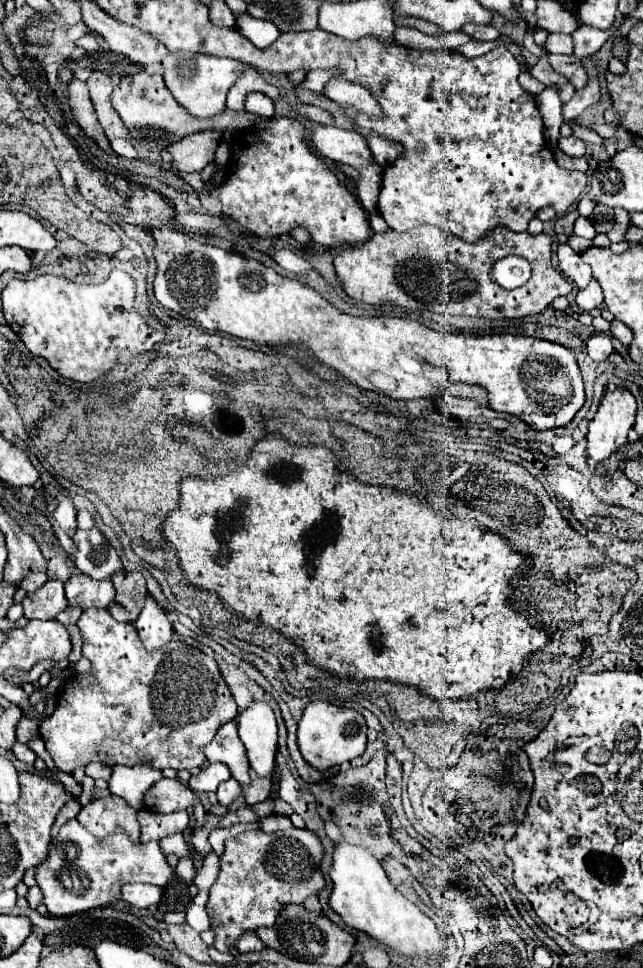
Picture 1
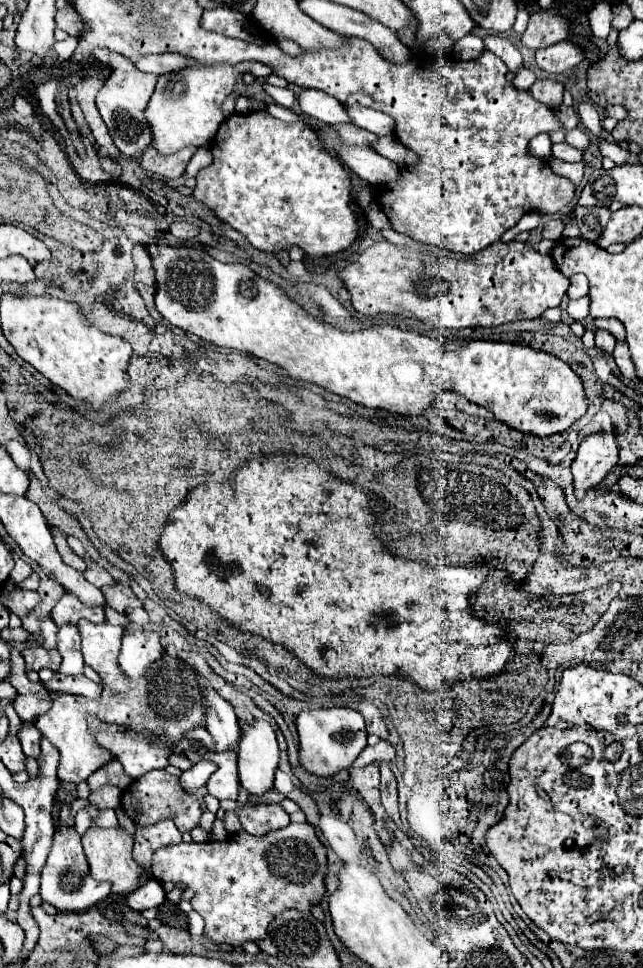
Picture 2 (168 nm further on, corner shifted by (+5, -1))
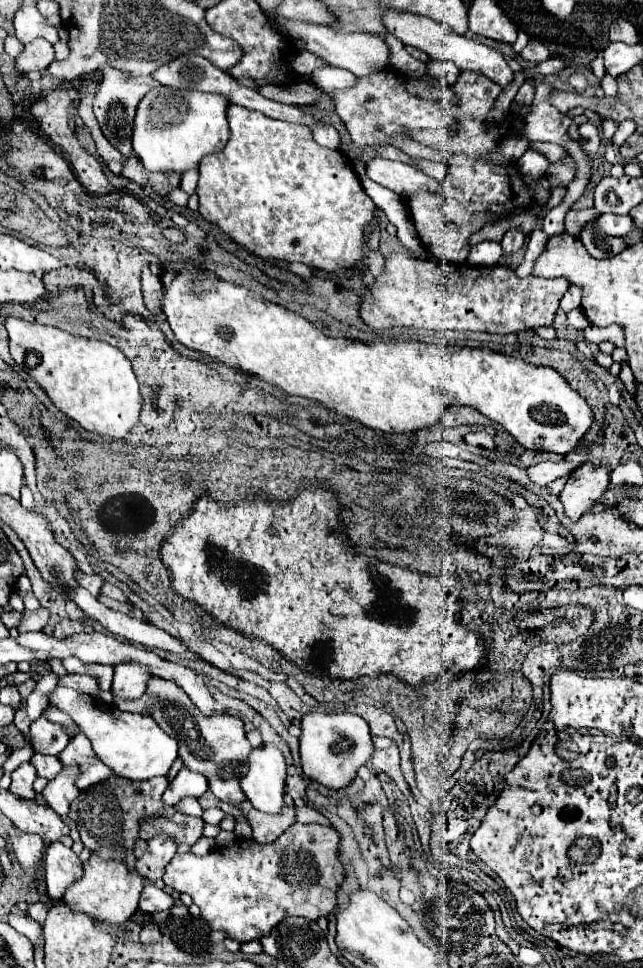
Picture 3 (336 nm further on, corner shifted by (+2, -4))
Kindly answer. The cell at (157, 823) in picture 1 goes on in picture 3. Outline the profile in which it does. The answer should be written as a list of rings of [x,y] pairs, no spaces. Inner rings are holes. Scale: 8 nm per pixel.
[[[164,834],[150,838],[148,848],[136,860],[136,870],[150,882],[160,880],[164,876],[168,862],[174,858],[176,848],[178,848],[178,844],[172,842],[172,838],[164,838]]]

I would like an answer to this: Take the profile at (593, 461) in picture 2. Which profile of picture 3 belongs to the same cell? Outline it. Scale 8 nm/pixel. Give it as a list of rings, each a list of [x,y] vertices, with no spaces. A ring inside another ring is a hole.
[[[590,462],[578,466],[570,474],[564,490],[560,492],[564,512],[576,522],[604,494],[608,484],[610,484],[608,466],[594,466]]]

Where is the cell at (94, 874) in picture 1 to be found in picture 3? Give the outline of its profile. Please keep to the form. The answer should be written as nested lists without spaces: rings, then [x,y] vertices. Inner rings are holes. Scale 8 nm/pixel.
[[[54,842],[46,848],[44,854],[44,880],[46,892],[52,900],[62,900],[70,882],[76,882],[82,876],[82,862],[72,848]]]

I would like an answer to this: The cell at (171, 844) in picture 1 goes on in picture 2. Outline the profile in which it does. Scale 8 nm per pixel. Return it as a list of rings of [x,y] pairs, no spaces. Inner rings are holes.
[[[289,823],[287,827],[283,829],[275,829],[263,837],[253,837],[249,835],[247,831],[241,831],[237,835],[233,835],[231,839],[219,843],[219,841],[205,841],[205,843],[179,843],[179,845],[173,845],[173,847],[165,847],[161,851],[157,851],[153,855],[153,867],[151,867],[151,873],[155,879],[159,881],[173,881],[175,885],[185,885],[189,889],[193,889],[193,899],[191,899],[191,905],[193,909],[205,919],[205,935],[211,937],[215,943],[227,943],[227,945],[243,945],[247,941],[259,941],[263,939],[263,935],[267,933],[267,925],[285,909],[297,909],[297,911],[311,911],[315,905],[319,905],[321,897],[325,895],[325,875],[327,875],[327,851],[325,851],[325,845],[319,841],[317,833],[315,833],[315,827],[309,825],[309,823]]]

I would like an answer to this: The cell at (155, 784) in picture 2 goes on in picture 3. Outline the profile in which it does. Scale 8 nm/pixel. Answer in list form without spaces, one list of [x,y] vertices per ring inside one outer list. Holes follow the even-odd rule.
[[[176,812],[172,818],[148,818],[148,822],[140,826],[140,838],[150,840],[156,834],[168,834],[178,844],[194,844],[202,836],[202,826],[202,818]]]

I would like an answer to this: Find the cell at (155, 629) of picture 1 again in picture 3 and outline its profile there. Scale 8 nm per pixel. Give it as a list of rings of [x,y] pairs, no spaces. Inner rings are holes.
[[[132,662],[120,664],[114,668],[112,692],[114,692],[114,696],[118,696],[122,700],[136,700],[144,694],[150,676],[152,674],[148,674],[148,670],[144,670],[144,666],[136,666]]]

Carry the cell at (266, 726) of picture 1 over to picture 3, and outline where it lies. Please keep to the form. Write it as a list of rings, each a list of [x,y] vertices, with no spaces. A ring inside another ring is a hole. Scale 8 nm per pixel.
[[[264,744],[250,752],[240,788],[256,810],[278,814],[284,806],[284,780],[286,764],[282,752],[274,744]]]

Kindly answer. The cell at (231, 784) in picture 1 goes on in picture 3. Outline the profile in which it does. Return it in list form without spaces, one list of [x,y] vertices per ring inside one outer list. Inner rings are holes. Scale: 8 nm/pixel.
[[[156,676],[150,678],[148,690],[142,698],[134,700],[134,704],[118,704],[118,708],[128,712],[150,714],[156,720],[156,724],[164,728],[168,736],[174,736],[178,742],[178,756],[184,760],[184,766],[204,774],[208,778],[212,794],[218,800],[228,804],[240,804],[242,800],[246,800],[244,792],[240,790],[240,776],[252,746],[244,736],[244,724],[240,718],[230,714],[216,714],[210,718],[202,716],[202,712],[192,704],[188,694],[180,686]],[[154,696],[158,696],[158,702],[150,708],[150,702],[154,700]],[[204,756],[210,756],[210,758],[204,760]]]

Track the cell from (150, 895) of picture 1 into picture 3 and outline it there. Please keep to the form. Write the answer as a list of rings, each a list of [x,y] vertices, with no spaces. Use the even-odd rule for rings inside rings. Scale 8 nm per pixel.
[[[146,882],[142,896],[140,896],[140,910],[142,912],[154,914],[154,912],[160,912],[160,910],[170,910],[172,904],[174,904],[174,900],[172,900],[170,894],[156,888],[152,882]]]

